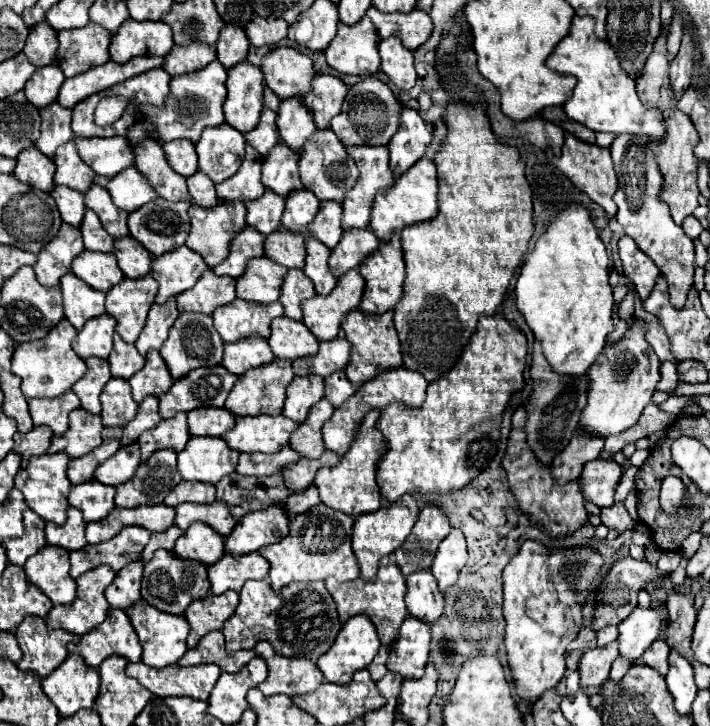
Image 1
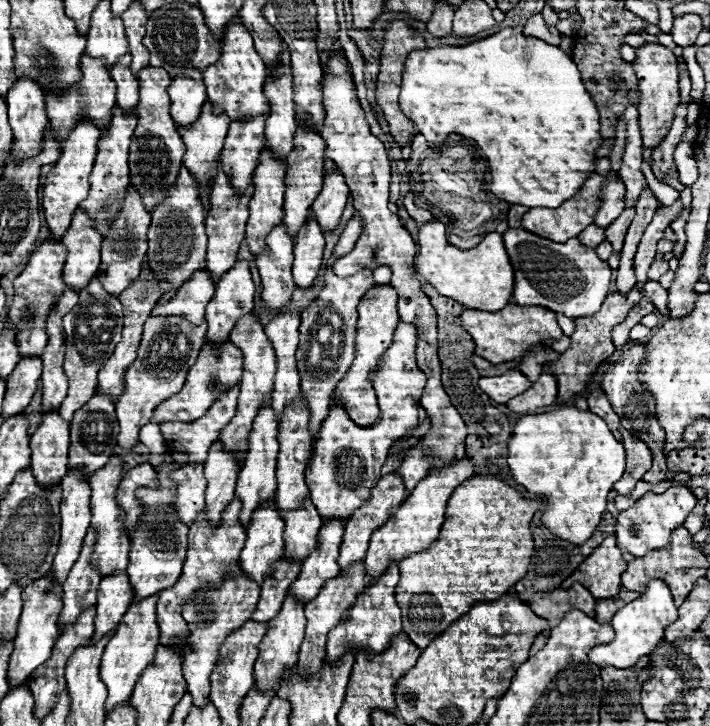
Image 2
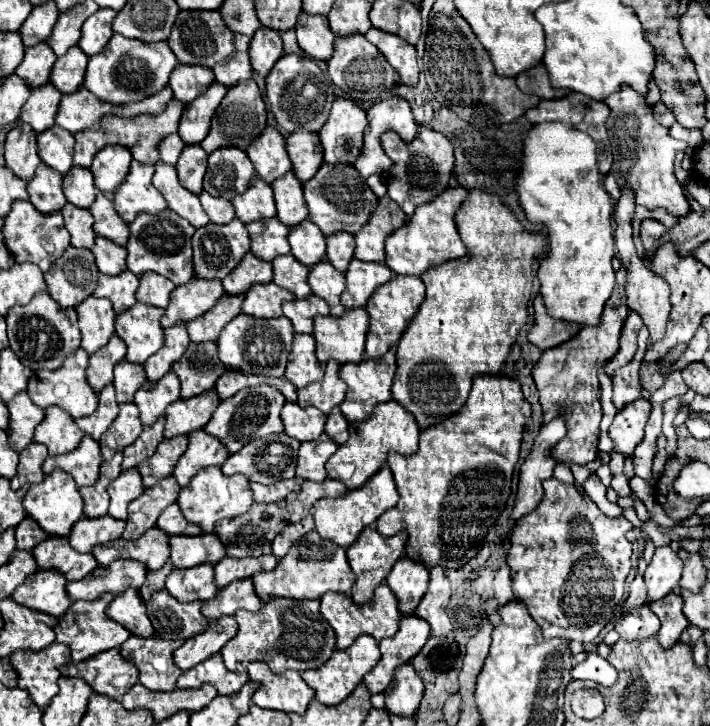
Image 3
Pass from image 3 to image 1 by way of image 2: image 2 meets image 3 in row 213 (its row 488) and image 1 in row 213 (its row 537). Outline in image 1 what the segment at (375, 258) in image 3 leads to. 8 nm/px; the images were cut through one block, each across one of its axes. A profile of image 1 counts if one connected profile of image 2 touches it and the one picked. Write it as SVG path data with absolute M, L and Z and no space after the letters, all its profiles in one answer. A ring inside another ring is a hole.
M350 146L348 154L356 160L360 168L360 178L356 186L348 192L348 196L342 202L344 216L342 216L342 228L352 230L352 228L368 228L370 226L370 212L374 204L374 196L380 190L390 190L394 186L394 176L388 168L388 148L386 146Z

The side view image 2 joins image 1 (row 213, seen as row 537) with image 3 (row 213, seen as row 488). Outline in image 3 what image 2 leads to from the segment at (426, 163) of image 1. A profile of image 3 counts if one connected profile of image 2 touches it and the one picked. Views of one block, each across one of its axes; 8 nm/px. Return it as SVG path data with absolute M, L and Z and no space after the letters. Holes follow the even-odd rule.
M446 188L440 196L434 200L422 204L414 210L410 220L394 230L386 240L386 266L394 274L412 274L422 276L428 268L444 264L454 258L462 258L466 254L466 246L458 236L458 228L454 222L454 214L460 208L460 202L466 198L466 188Z

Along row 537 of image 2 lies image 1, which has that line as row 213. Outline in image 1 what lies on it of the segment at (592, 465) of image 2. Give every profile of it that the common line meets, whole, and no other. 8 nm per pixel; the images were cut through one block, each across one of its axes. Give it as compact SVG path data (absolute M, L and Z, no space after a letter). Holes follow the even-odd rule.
M572 204L550 218L546 232L536 240L534 250L528 254L518 282L516 282L516 306L532 328L534 336L542 342L542 350L550 366L560 374L586 374L596 356L602 352L608 334L612 332L612 288L608 284L608 256L596 226L590 218L590 210L582 204Z

